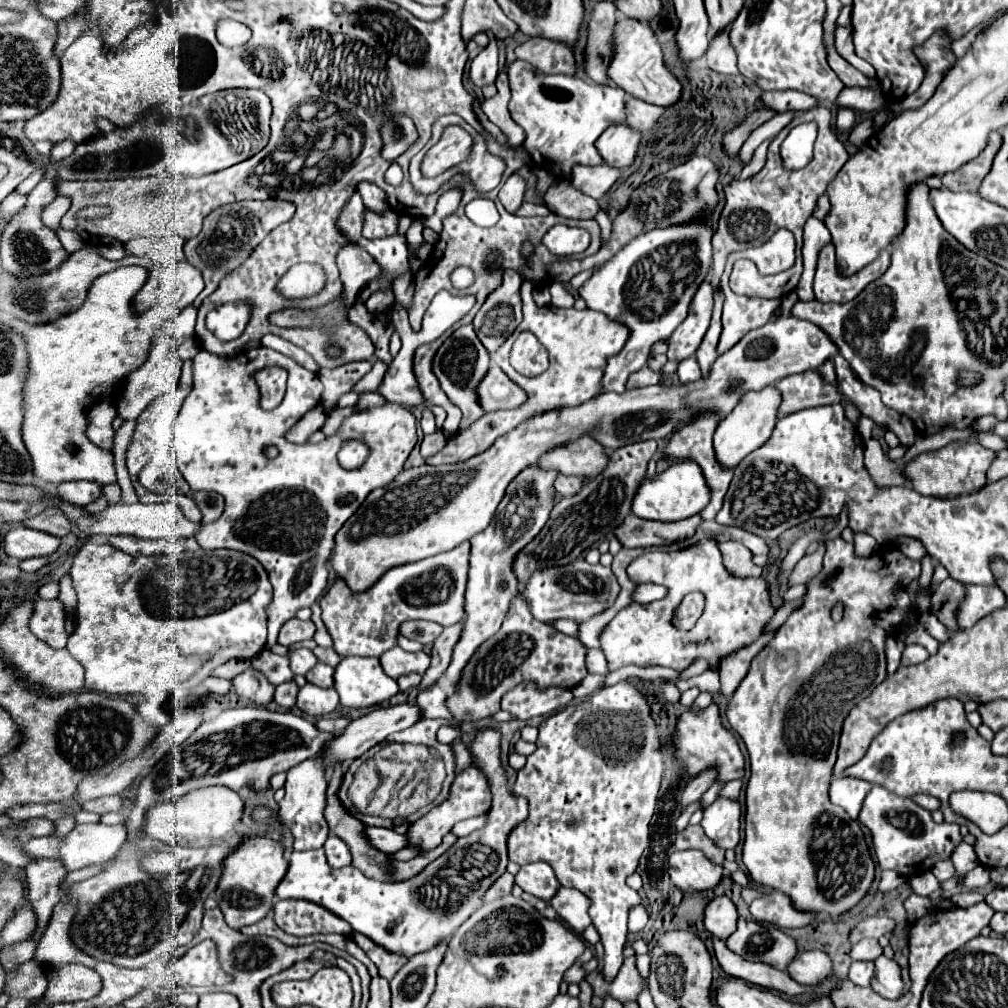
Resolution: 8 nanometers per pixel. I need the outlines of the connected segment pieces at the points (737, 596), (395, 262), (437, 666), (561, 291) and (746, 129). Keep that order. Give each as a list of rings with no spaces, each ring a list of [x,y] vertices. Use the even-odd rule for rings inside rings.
[[[703,539],[687,549],[671,553],[647,551],[627,567],[627,573],[633,581],[653,581],[665,585],[669,595],[661,601],[629,605],[605,627],[601,635],[601,649],[605,651],[609,671],[625,665],[663,665],[687,669],[699,657],[705,657],[717,667],[723,657],[751,645],[775,613],[767,595],[765,579],[739,579],[729,575],[721,563],[721,551],[711,539]],[[693,591],[701,591],[705,595],[705,611],[693,629],[679,631],[673,625],[675,609],[681,599]]]
[[[401,215],[399,217],[399,227],[397,227],[397,233],[393,237],[385,237],[385,239],[365,239],[361,237],[361,247],[371,253],[379,263],[381,263],[381,277],[371,281],[359,295],[359,303],[367,301],[369,299],[369,293],[375,293],[379,289],[385,289],[385,287],[391,287],[391,279],[393,277],[399,277],[403,273],[411,273],[409,265],[409,259],[407,259],[407,239],[405,239],[405,233],[407,229],[411,227],[415,219],[409,217],[409,215]]]
[[[461,621],[457,625],[445,627],[443,633],[435,639],[433,655],[431,655],[431,667],[423,675],[421,689],[425,689],[427,685],[431,685],[443,677],[443,673],[451,661],[451,653],[453,653],[453,645],[457,643],[457,637],[461,637]]]
[[[553,283],[551,285],[551,305],[555,305],[555,307],[573,307],[573,303],[575,303],[575,297],[563,283]]]
[[[763,109],[763,111],[755,111],[753,115],[749,115],[745,121],[739,123],[739,127],[735,127],[731,133],[727,133],[723,137],[723,145],[725,145],[725,151],[729,157],[735,157],[741,149],[741,145],[745,143],[745,139],[749,137],[749,133],[753,129],[757,129],[759,125],[763,125],[765,121],[769,121],[771,117],[775,115],[775,111],[771,109]]]

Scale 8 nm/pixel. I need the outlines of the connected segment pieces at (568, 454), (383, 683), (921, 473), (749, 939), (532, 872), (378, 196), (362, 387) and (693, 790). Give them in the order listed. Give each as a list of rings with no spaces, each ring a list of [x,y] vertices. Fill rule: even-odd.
[[[583,435],[573,443],[545,453],[539,463],[545,469],[557,469],[563,475],[593,479],[609,463],[609,453],[601,443],[597,443],[589,435]]]
[[[343,657],[335,669],[335,691],[343,707],[361,709],[389,701],[399,685],[385,675],[377,657]]]
[[[949,443],[947,447],[921,453],[911,463],[905,465],[905,475],[911,487],[923,495],[931,497],[959,497],[973,491],[979,491],[987,485],[987,469],[995,459],[995,451],[985,449],[981,443]]]
[[[739,919],[737,931],[725,943],[747,961],[761,961],[781,971],[785,971],[797,955],[795,939],[769,923]]]
[[[529,863],[523,865],[519,869],[519,873],[515,875],[515,883],[529,895],[543,899],[543,901],[551,901],[557,893],[557,889],[561,887],[561,883],[557,881],[553,867],[547,863]]]
[[[363,181],[359,183],[359,189],[357,189],[363,197],[363,203],[369,211],[373,213],[385,213],[389,209],[389,203],[387,203],[387,195],[383,189],[379,189],[377,185],[369,183],[369,181]]]
[[[375,361],[373,369],[355,385],[355,391],[377,391],[383,381],[385,371],[387,371],[387,365],[381,361]]]
[[[707,769],[705,773],[699,773],[689,785],[687,789],[683,791],[683,797],[681,797],[681,805],[689,805],[693,801],[697,801],[713,783],[717,781],[717,769]]]

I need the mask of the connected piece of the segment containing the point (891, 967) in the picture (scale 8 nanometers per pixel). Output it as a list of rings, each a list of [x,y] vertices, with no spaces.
[[[885,955],[875,961],[875,977],[871,981],[871,989],[885,999],[899,999],[903,995],[903,979],[901,967],[897,961],[887,959]]]

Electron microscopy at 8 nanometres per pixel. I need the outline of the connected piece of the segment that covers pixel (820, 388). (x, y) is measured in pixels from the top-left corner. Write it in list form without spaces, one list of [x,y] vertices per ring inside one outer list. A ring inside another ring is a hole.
[[[805,371],[793,377],[785,377],[775,387],[783,393],[779,417],[809,407],[833,405],[843,399],[843,393],[835,385],[827,383],[817,371]]]

